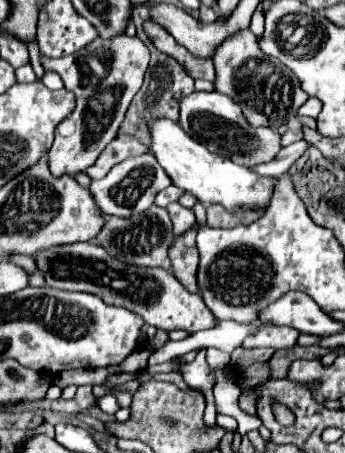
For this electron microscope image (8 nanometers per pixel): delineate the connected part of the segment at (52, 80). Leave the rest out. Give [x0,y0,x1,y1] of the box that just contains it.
[42,70,64,90]

